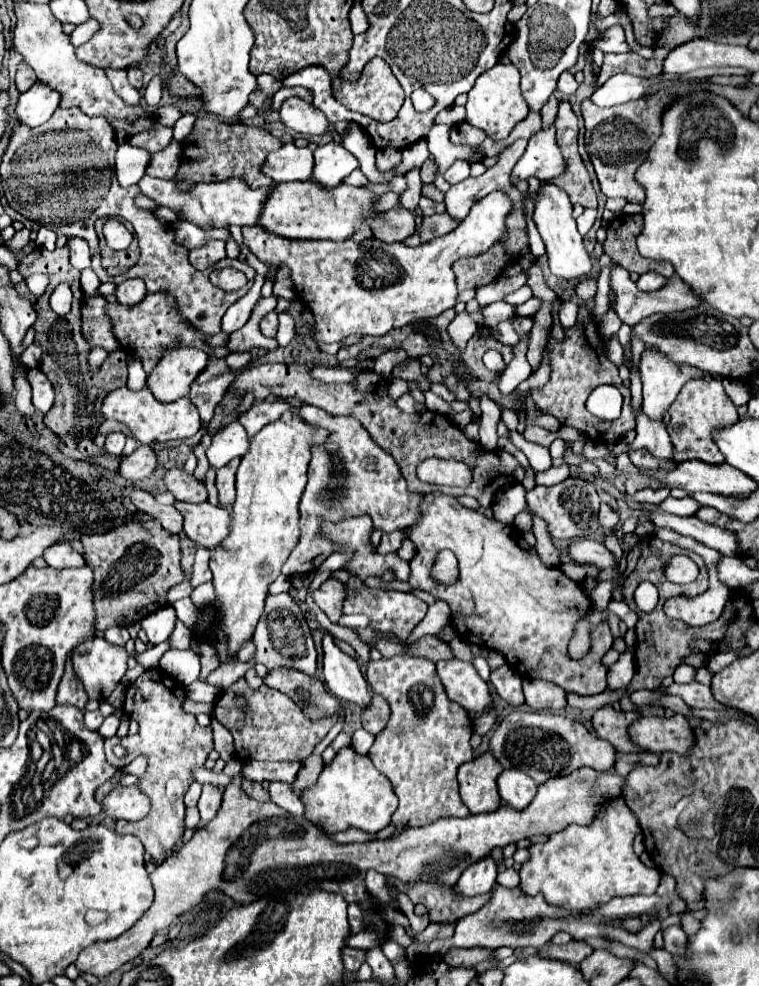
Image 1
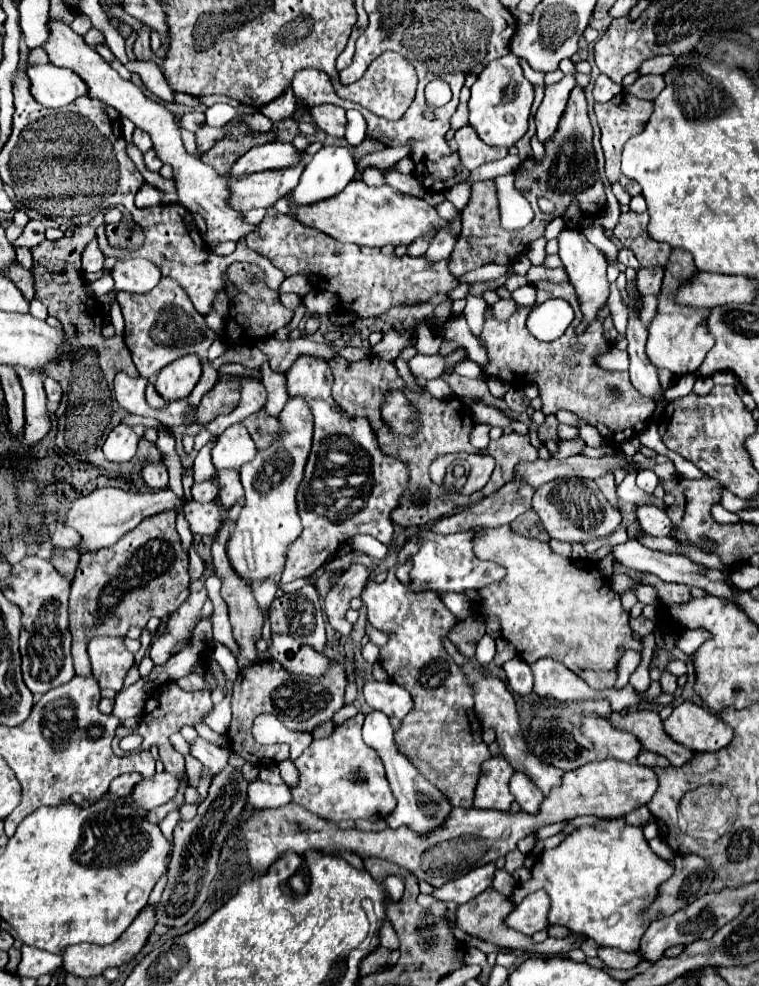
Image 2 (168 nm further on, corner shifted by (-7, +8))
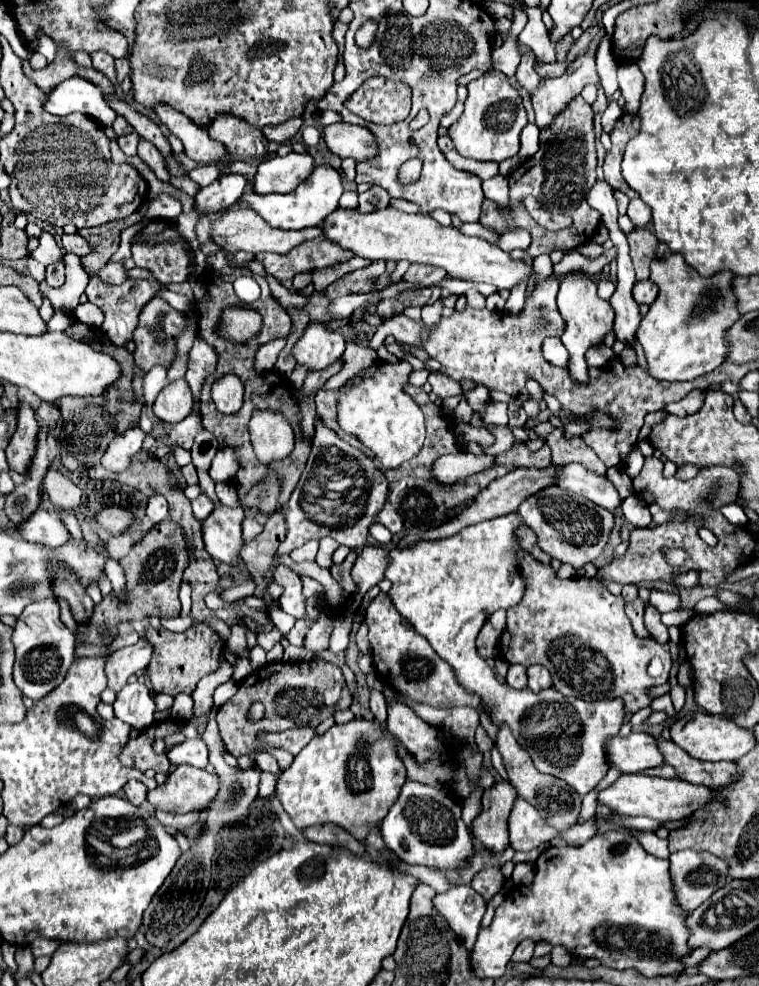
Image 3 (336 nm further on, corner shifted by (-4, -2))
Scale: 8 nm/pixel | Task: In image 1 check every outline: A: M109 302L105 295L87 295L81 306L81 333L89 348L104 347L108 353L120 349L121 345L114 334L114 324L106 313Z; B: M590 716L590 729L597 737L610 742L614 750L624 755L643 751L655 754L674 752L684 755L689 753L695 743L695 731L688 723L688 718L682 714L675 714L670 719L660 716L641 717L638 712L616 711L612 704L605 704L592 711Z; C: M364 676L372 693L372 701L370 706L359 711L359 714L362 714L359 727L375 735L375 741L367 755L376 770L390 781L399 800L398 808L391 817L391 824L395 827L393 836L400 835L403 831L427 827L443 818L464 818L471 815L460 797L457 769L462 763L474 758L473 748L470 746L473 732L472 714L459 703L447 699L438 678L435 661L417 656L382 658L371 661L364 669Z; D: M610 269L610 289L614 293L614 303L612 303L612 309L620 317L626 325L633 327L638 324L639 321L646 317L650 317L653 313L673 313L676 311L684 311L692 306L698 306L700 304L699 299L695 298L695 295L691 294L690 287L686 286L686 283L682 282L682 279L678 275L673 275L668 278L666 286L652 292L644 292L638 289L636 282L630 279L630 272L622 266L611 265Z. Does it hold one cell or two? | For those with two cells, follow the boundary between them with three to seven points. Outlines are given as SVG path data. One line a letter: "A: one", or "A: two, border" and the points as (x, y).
A: one
B: two, border (639, 717), (626, 729), (626, 734), (632, 742), (643, 750)
C: two, border (372, 694), (379, 694), (389, 707), (389, 714), (383, 729), (376, 735)
D: one

